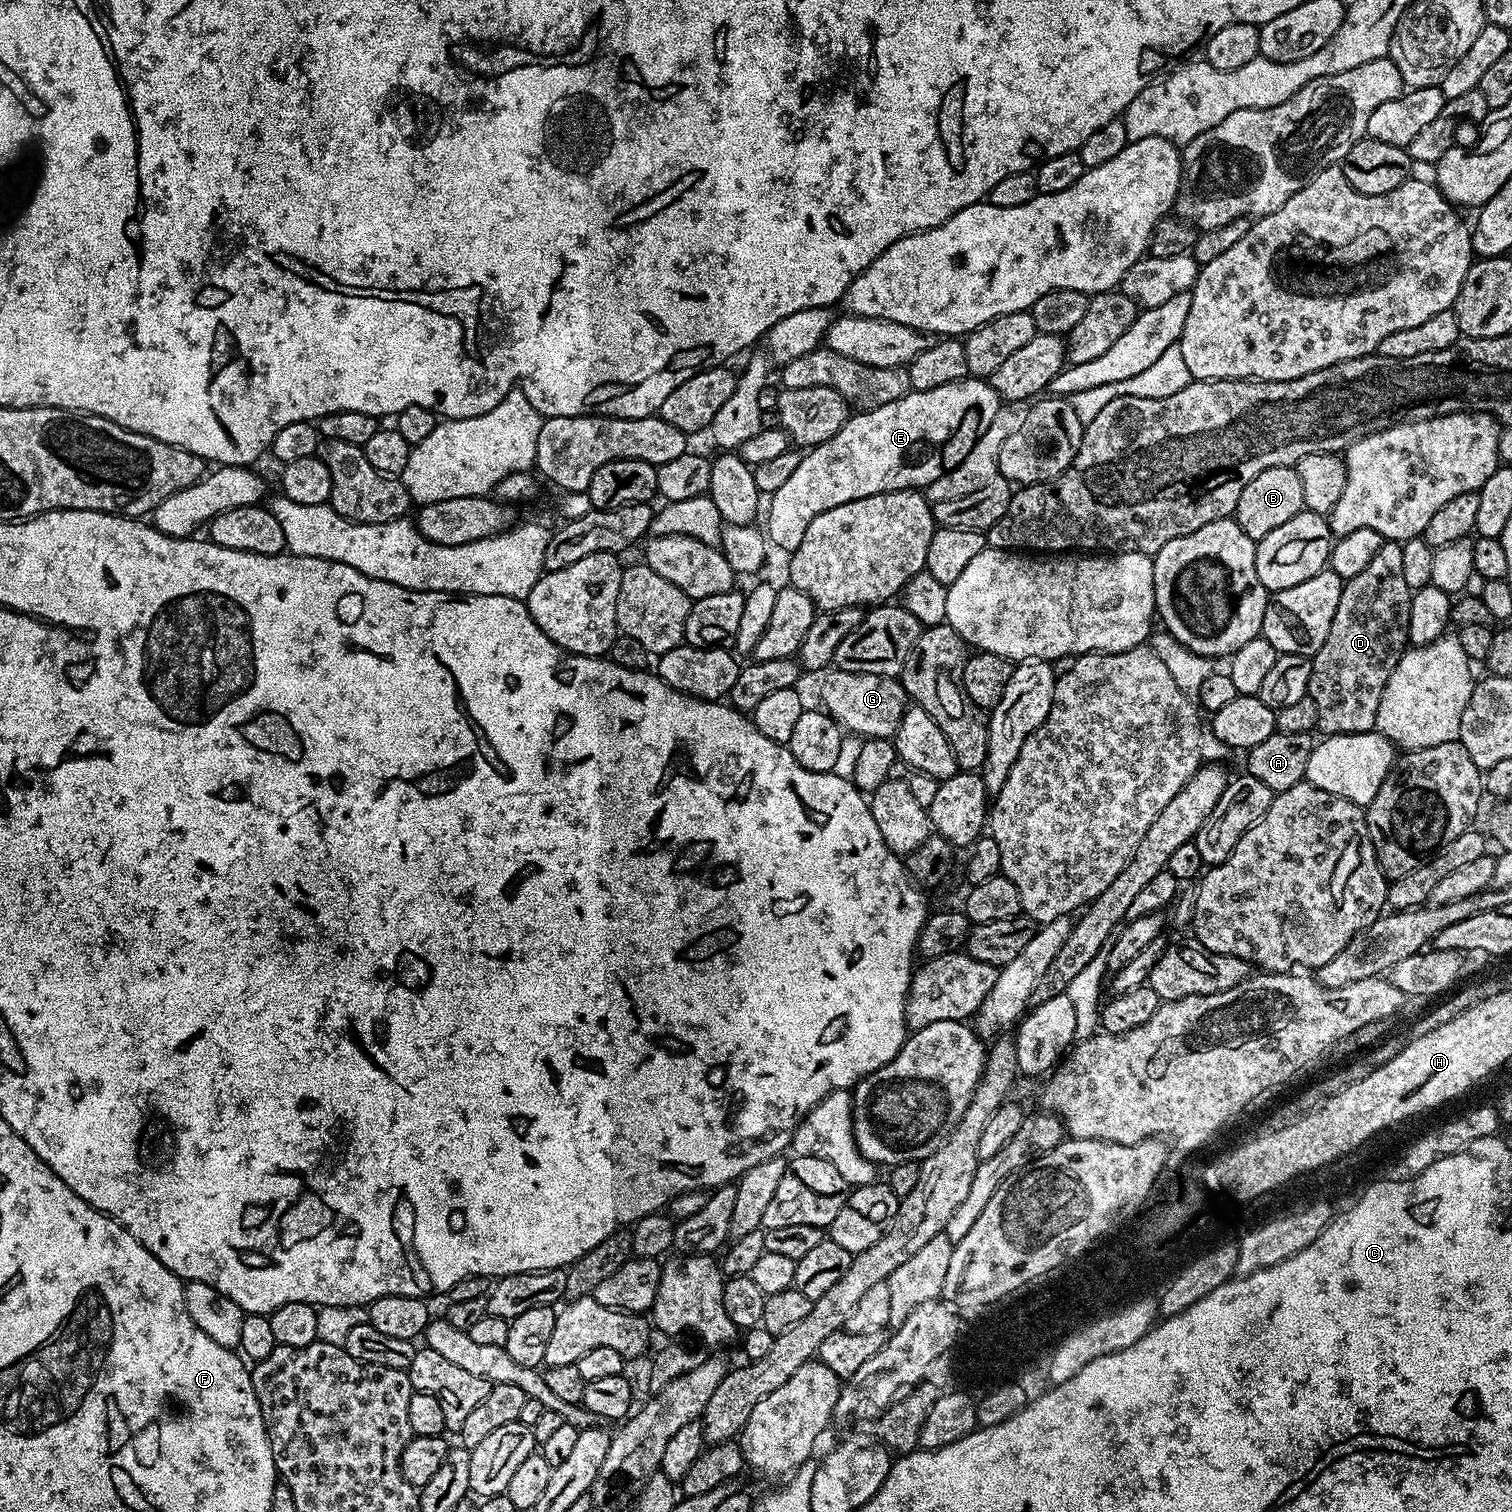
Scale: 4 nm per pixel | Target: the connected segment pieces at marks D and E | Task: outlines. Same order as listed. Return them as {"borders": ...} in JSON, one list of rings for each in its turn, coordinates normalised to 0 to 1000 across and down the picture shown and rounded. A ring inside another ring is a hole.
{"borders":[[[[916,357],[911,366],[903,372],[903,376],[899,380],[896,380],[896,382],[890,384],[882,411],[880,411],[880,419],[877,419],[877,425],[874,425],[870,433],[867,435],[868,445],[864,459],[869,462],[872,476],[884,476],[884,487],[907,484],[909,482],[914,456],[933,426],[931,412],[934,392],[935,390],[930,388],[927,378],[927,359],[922,357]]],[[[638,250],[626,254],[626,255],[620,255],[620,258],[612,258],[612,259],[600,259],[597,263],[594,263],[594,266],[586,266],[586,269],[581,269],[575,272],[567,272],[565,274],[562,274],[561,278],[557,282],[557,284],[554,284],[554,287],[552,287],[552,290],[549,290],[546,292],[544,292],[540,296],[536,297],[534,300],[530,301],[528,311],[525,311],[524,315],[521,317],[517,323],[510,326],[509,332],[507,333],[507,339],[508,336],[508,349],[507,349],[507,357],[509,360],[511,360],[513,362],[517,362],[519,366],[523,366],[528,361],[528,358],[530,358],[530,353],[533,353],[533,348],[536,348],[536,345],[538,345],[538,343],[541,343],[541,340],[544,340],[546,337],[552,337],[552,335],[557,335],[560,332],[565,332],[567,329],[573,329],[578,327],[583,327],[584,325],[597,325],[599,324],[611,324],[613,323],[615,319],[618,319],[618,316],[620,316],[626,312],[626,306],[624,307],[624,296],[627,294],[627,290],[630,288],[632,283],[635,283],[638,280],[640,275],[646,275],[646,280],[645,285],[646,286],[651,286],[652,282],[655,282],[655,278],[657,277],[657,274],[660,274],[663,265],[661,261],[656,257],[655,253],[651,250]]]]}

